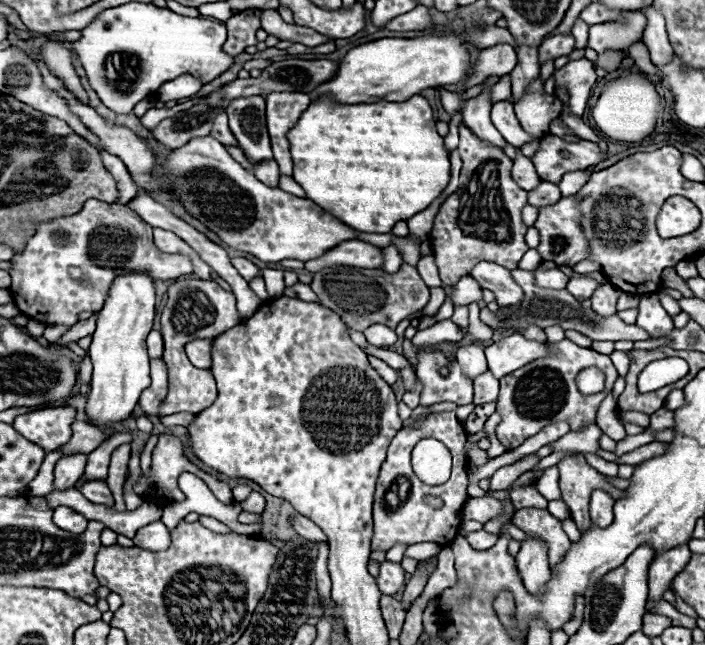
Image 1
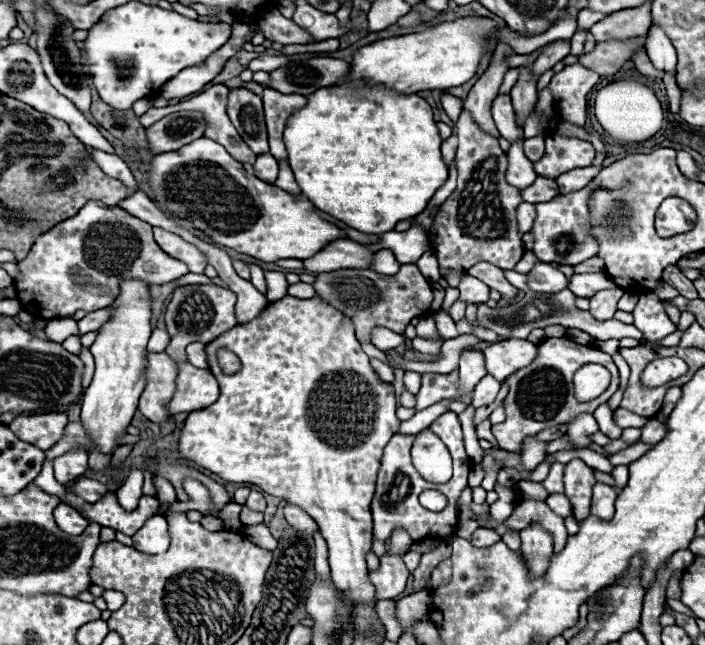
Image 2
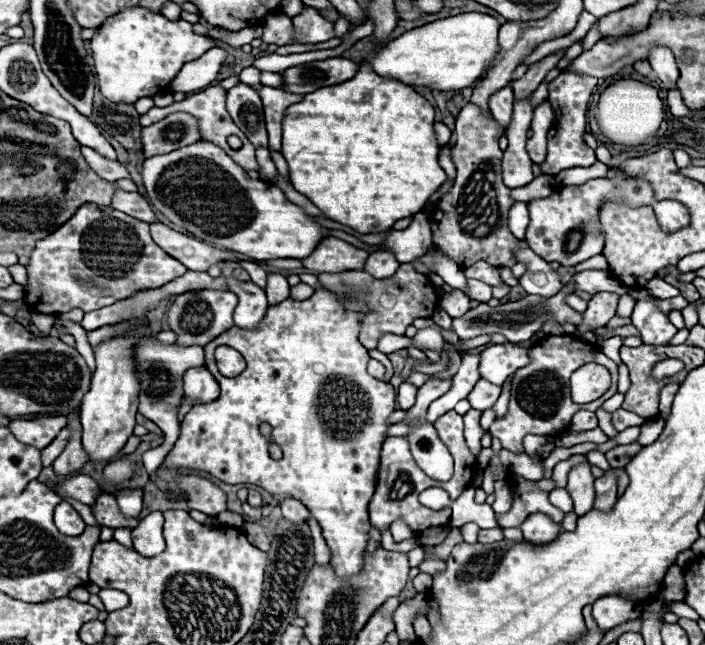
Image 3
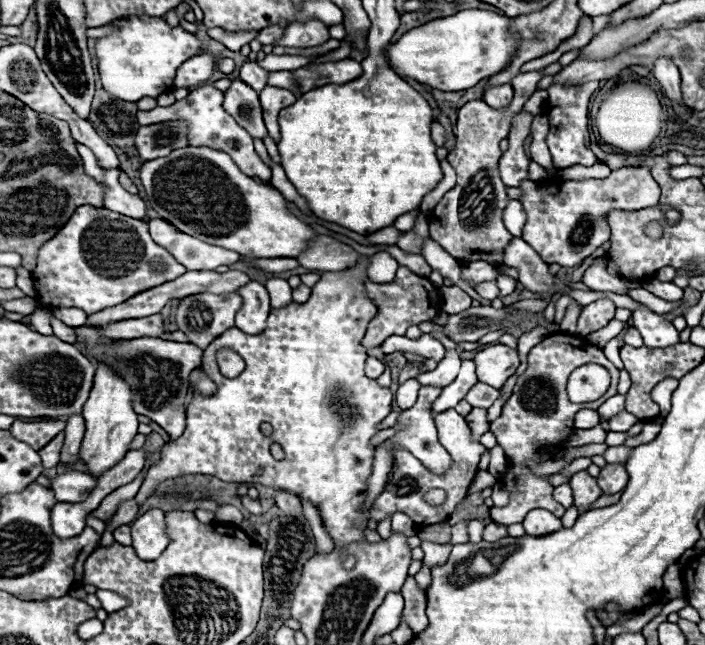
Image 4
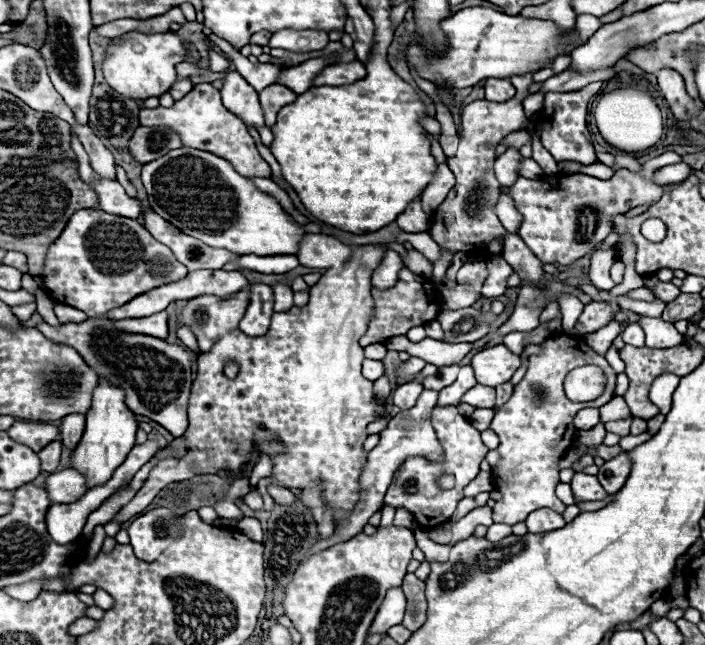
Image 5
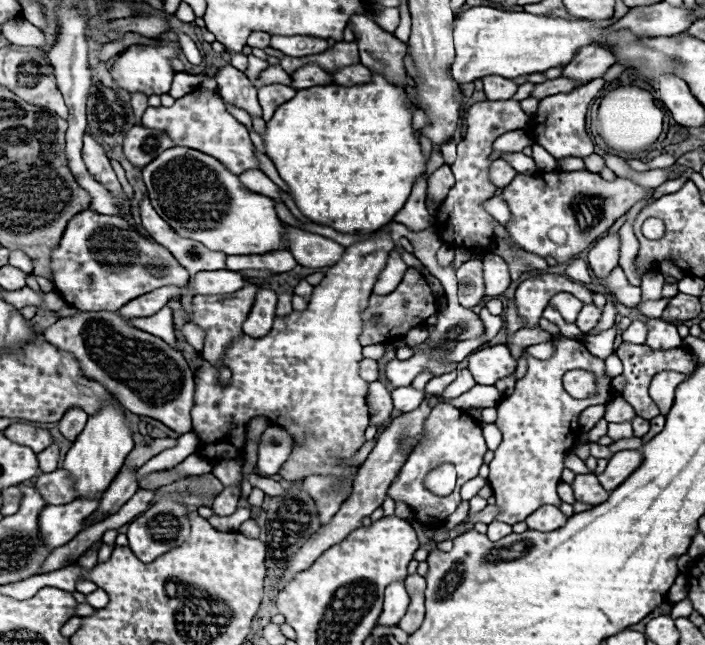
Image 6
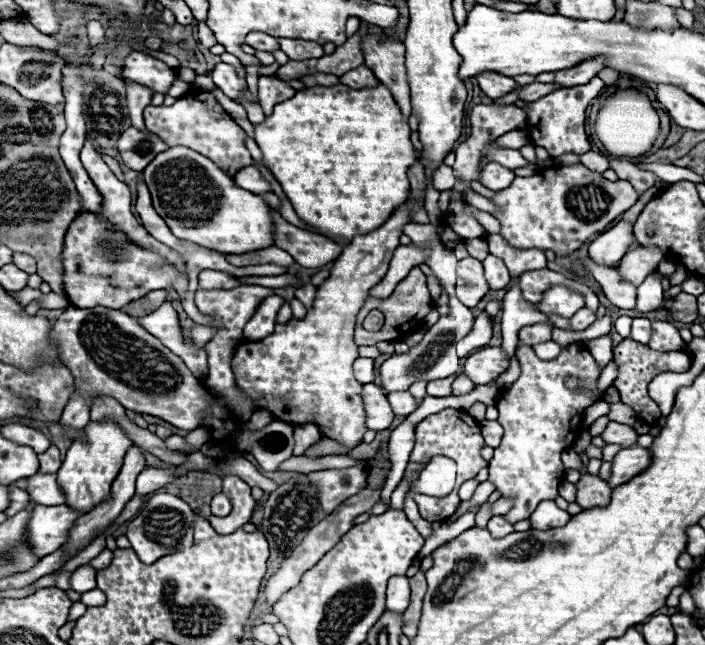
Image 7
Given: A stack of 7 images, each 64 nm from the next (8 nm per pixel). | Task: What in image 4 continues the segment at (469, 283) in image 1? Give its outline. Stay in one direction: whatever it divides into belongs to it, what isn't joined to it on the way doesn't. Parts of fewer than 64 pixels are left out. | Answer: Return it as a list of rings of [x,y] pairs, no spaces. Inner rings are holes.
[[[494,280],[494,282],[482,282],[480,286],[476,286],[476,292],[478,292],[482,298],[486,298],[486,300],[494,300],[494,298],[498,298],[498,294],[500,294],[500,290],[498,290],[498,286],[496,286],[496,280]]]

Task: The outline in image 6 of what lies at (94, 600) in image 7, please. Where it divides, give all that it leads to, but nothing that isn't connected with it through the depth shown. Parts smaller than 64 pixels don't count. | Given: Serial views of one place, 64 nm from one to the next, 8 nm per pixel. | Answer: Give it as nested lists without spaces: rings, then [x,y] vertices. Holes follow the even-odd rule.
[[[94,590],[90,594],[86,594],[86,604],[94,606],[94,608],[104,608],[108,604],[108,594],[104,594],[104,590]]]

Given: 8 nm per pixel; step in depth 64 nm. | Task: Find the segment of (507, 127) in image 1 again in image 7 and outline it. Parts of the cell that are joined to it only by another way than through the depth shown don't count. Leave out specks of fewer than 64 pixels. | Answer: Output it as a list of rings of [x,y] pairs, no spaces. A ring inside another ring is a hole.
[[[496,72],[476,74],[476,80],[478,80],[478,86],[482,88],[482,92],[486,96],[490,96],[492,100],[502,98],[516,88],[516,82],[512,78],[504,78],[504,74],[496,74]]]

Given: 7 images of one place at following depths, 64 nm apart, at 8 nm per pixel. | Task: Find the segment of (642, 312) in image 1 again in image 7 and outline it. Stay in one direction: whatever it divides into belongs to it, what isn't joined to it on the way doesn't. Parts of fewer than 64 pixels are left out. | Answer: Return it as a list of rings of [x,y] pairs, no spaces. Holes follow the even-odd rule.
[[[654,322],[652,324],[652,340],[648,344],[656,352],[674,352],[684,348],[684,340],[680,332],[670,322]]]

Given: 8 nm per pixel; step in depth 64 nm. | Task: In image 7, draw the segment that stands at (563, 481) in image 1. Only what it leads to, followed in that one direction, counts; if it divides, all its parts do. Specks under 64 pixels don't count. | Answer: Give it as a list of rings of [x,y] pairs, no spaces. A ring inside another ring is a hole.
[[[582,474],[576,488],[576,502],[582,506],[582,510],[606,506],[612,496],[612,488],[608,486],[608,482],[592,474]]]

